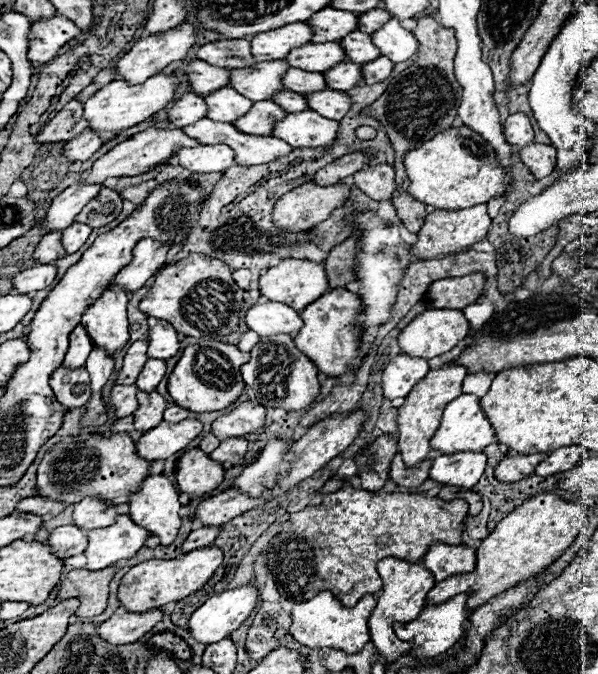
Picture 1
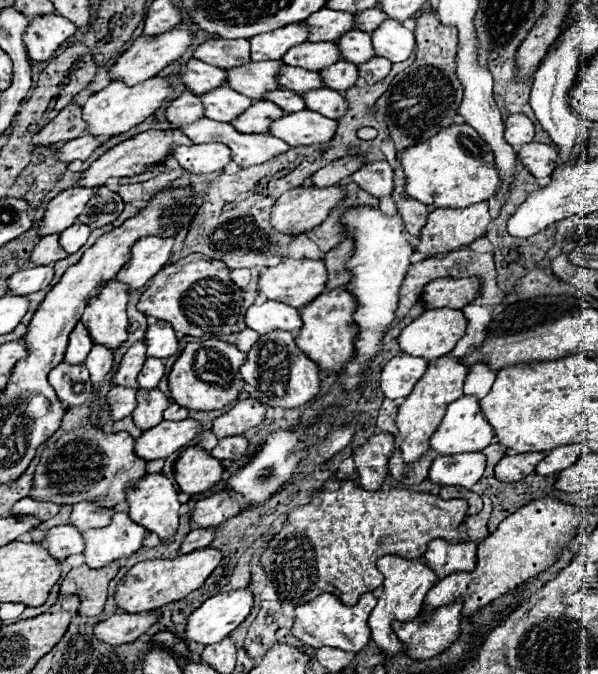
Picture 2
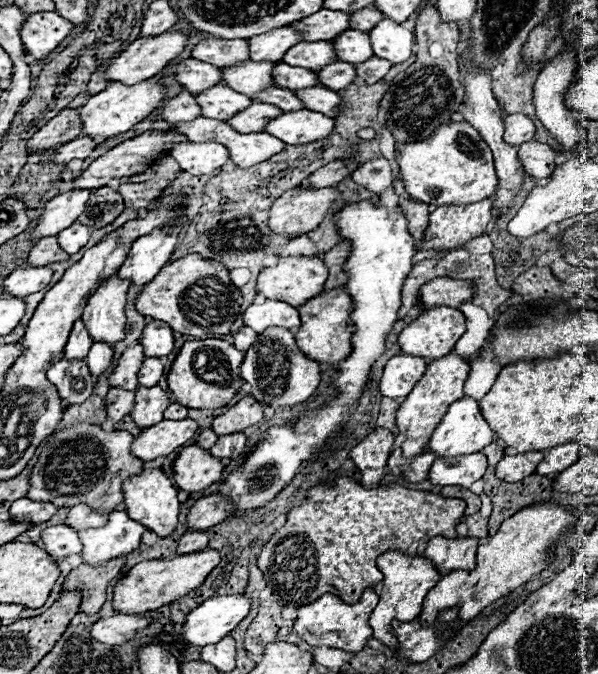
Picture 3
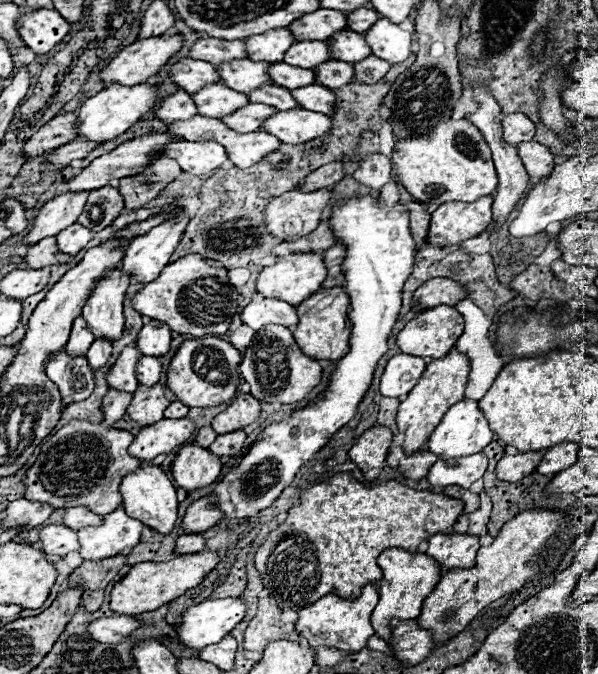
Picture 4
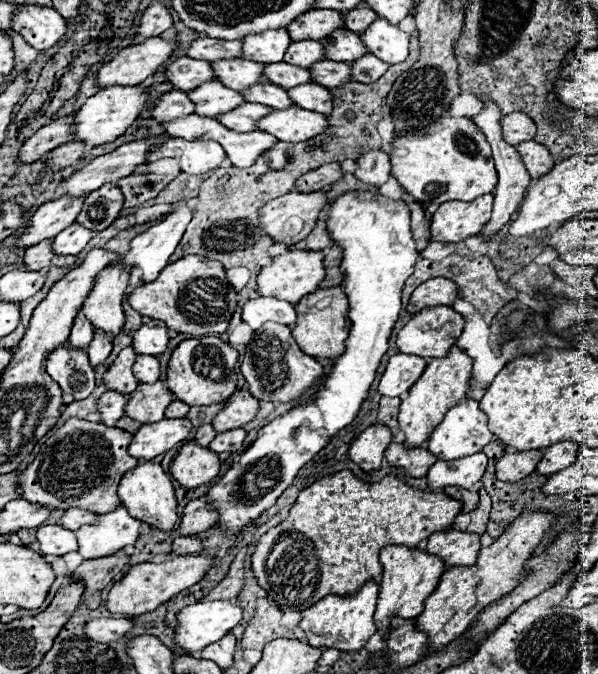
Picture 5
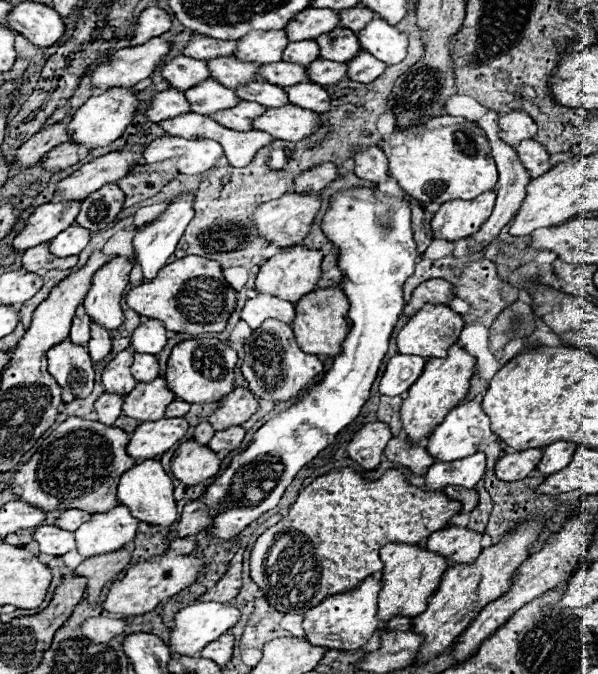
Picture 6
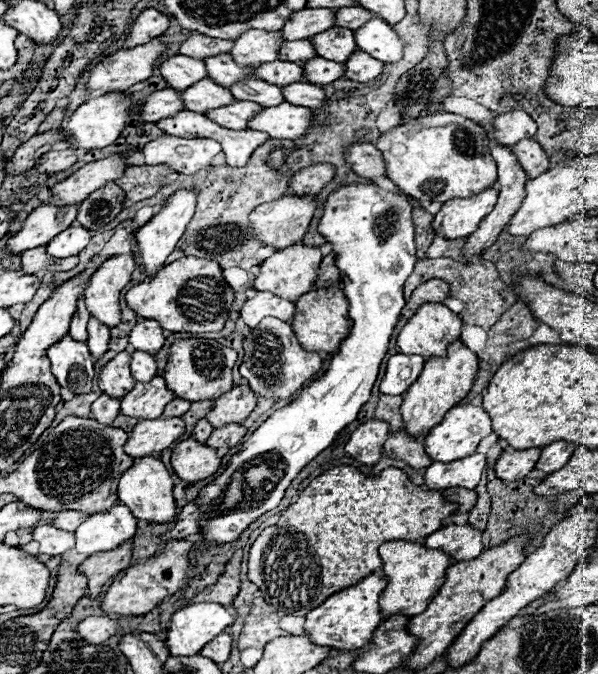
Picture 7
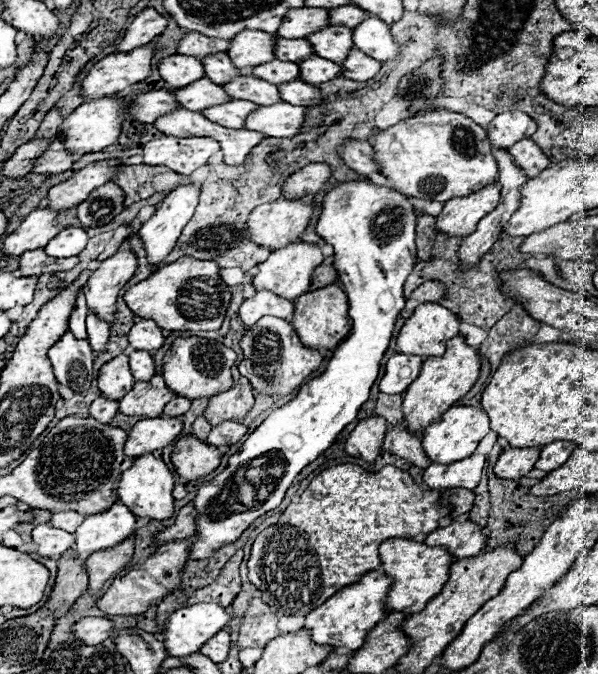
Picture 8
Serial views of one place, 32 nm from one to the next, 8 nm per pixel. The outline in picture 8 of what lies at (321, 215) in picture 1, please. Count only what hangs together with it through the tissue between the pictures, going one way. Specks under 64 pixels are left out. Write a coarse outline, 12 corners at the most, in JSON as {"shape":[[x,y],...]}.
{"shape":[[280,198],[254,208],[248,238],[262,248],[298,242],[312,204]]}

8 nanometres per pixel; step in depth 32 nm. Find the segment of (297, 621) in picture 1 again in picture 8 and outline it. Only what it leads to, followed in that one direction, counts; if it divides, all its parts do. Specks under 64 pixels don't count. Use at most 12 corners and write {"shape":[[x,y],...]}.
{"shape":[[372,570],[306,616],[316,644],[358,650],[394,578]]}

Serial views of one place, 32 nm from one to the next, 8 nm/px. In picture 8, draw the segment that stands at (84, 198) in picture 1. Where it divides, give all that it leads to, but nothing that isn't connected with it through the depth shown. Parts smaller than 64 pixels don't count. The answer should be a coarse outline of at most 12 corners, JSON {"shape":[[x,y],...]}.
{"shape":[[76,208],[30,212],[4,238],[2,252],[44,248],[70,226]]}

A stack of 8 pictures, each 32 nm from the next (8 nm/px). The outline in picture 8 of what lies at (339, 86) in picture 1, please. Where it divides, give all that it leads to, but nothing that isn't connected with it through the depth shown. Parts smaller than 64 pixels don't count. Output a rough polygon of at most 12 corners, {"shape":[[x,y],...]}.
{"shape":[[302,60],[300,80],[322,84],[340,76],[338,64]]}

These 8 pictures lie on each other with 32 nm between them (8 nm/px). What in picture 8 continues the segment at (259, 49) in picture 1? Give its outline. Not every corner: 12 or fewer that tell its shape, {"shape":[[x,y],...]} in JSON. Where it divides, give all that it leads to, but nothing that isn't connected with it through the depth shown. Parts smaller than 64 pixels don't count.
{"shape":[[238,32],[230,40],[236,68],[274,60],[274,34]]}

